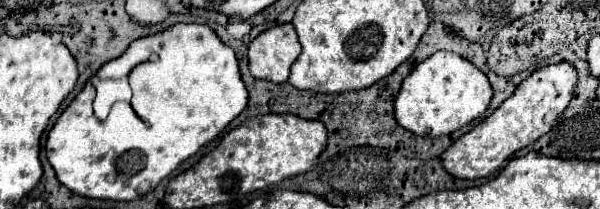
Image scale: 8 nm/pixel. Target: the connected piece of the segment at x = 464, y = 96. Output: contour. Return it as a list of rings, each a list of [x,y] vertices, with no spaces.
[[[435,52],[427,60],[419,62],[403,80],[395,98],[395,118],[405,130],[417,136],[443,136],[481,118],[491,98],[493,88],[479,68],[459,54]]]

